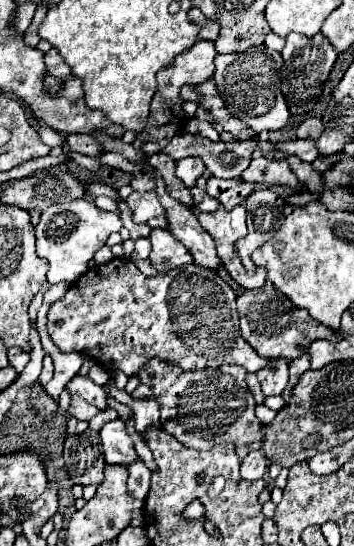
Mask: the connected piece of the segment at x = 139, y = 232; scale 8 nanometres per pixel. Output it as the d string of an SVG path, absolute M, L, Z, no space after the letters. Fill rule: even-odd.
M119 201L119 207L121 207L121 221L123 221L123 225L125 225L125 229L129 231L129 235L131 235L131 239L133 241L137 241L139 237L149 237L152 228L148 224L137 224L133 219L131 219L131 211L129 211L129 207L127 207L127 203L125 201Z

